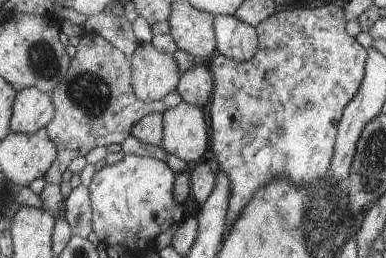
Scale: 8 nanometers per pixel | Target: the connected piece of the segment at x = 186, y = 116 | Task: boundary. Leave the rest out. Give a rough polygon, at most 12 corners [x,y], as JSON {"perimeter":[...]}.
{"perimeter":[[182,100],[163,113],[162,148],[187,163],[208,151],[199,107]]}

